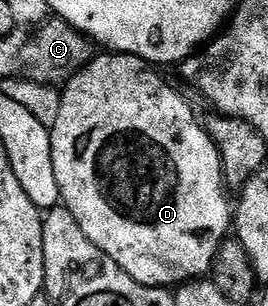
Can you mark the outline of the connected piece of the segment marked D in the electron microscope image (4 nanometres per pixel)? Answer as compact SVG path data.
M105 51L94 56L88 65L83 66L76 75L65 82L61 89L61 102L59 103L59 119L49 130L51 135L51 163L55 163L55 183L59 183L61 200L64 208L75 215L79 227L83 227L83 235L95 243L127 275L131 275L139 283L155 285L158 287L177 287L182 283L196 281L204 278L212 270L213 261L216 259L221 245L231 233L231 226L235 221L235 209L229 205L230 190L225 184L225 172L221 169L221 156L217 145L213 141L213 134L197 122L193 109L160 77L156 68L150 67L139 57L130 53L114 53Z

